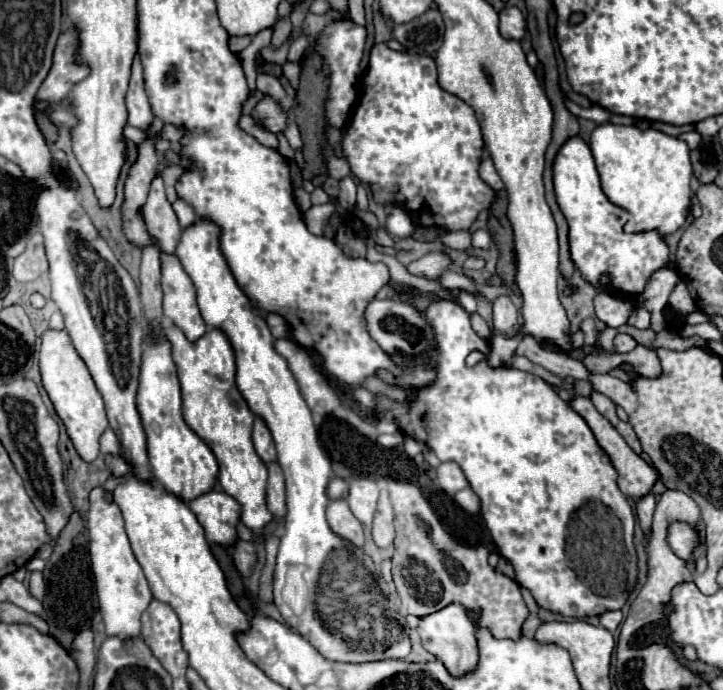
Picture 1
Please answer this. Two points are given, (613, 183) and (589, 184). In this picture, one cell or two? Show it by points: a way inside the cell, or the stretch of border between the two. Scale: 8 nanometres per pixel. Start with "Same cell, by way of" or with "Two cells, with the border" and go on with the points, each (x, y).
Two cells, with the border (590, 145), (600, 176), (601, 188), (605, 196), (615, 206), (619, 206), (619, 208), (628, 213), (628, 220)

